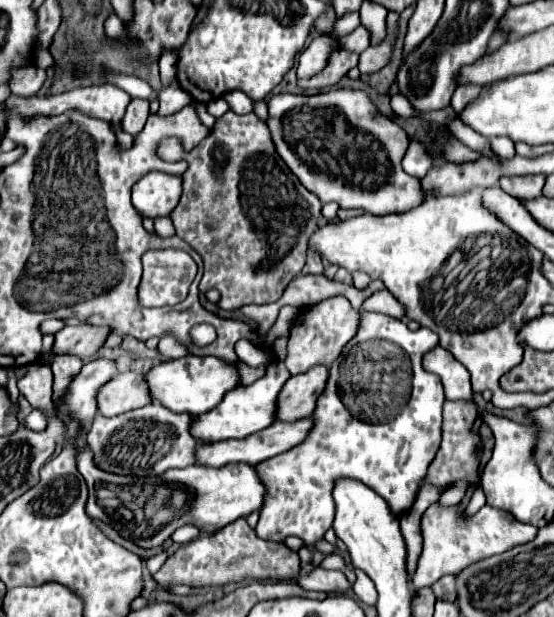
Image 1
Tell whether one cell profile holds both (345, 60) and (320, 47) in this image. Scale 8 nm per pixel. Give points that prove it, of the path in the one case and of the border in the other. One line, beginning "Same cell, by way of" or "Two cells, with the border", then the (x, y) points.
Two cells, with the border (299, 79), (310, 79), (313, 75), (319, 74), (319, 71), (322, 71), (327, 66), (330, 52), (338, 45)

